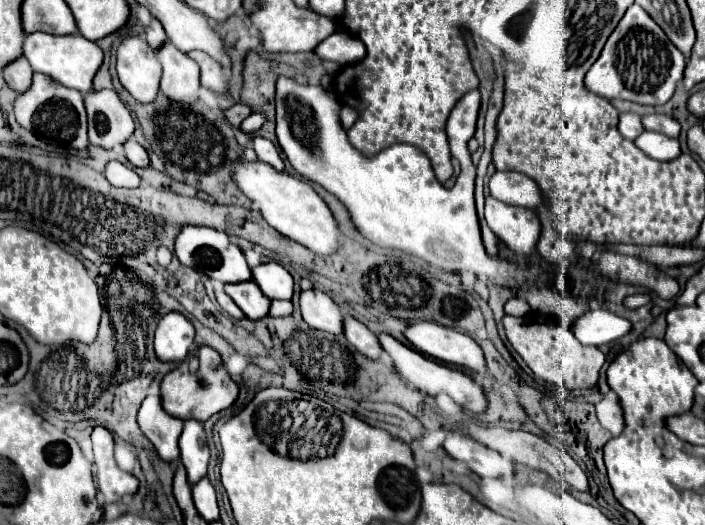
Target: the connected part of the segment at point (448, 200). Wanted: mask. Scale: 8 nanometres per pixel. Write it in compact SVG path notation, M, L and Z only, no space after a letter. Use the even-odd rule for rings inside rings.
M280 76L276 82L276 138L280 148L284 150L286 158L294 166L298 174L302 174L306 180L316 182L324 186L328 192L332 192L336 198L344 202L344 206L350 210L352 220L356 228L376 246L382 248L398 248L402 252L410 252L428 264L440 268L440 270L468 270L476 274L478 278L492 280L494 284L500 286L522 286L528 282L548 282L552 280L556 286L562 286L564 282L558 276L546 276L540 268L532 266L520 266L510 260L500 260L496 256L488 256L484 246L482 246L482 236L480 236L480 226L478 226L478 216L474 210L474 178L476 178L476 168L470 160L468 152L468 140L474 136L474 126L476 126L476 116L478 116L478 106L480 106L480 92L472 90L468 92L452 110L448 118L448 140L450 140L450 150L452 156L460 160L461 172L452 188L444 188L436 176L432 174L432 166L428 162L428 156L408 144L392 144L390 148L384 148L382 152L374 156L364 156L358 152L348 136L346 130L342 128L340 122L340 108L342 104L338 102L336 94L324 90L322 86L310 86L310 84L298 84L294 78Z

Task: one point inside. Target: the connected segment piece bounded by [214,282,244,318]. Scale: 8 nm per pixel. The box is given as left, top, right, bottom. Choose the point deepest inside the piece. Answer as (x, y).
(227, 304)

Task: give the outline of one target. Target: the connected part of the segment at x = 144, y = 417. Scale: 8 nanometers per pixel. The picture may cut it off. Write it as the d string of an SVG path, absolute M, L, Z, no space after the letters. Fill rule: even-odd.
M148 396L138 410L138 426L144 436L154 444L158 456L164 462L178 460L178 438L182 432L182 422L168 412L164 412L158 396Z

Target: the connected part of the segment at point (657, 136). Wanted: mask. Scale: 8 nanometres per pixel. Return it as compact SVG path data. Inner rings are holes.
M642 132L636 138L636 146L656 160L672 160L672 158L680 156L678 138L670 138L660 132Z

